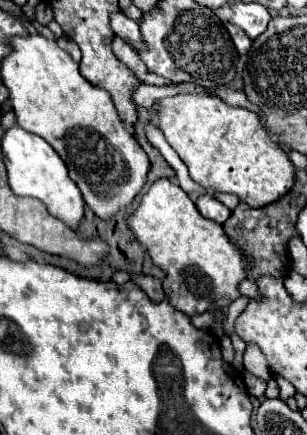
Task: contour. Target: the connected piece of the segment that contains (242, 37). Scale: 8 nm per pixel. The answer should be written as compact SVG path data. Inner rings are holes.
M229 21L225 23L225 27L227 27L227 31L229 31L229 35L231 35L233 43L235 43L235 49L237 49L241 55L247 53L249 47L251 47L251 39L249 39L245 33L241 33L239 27L233 27Z

